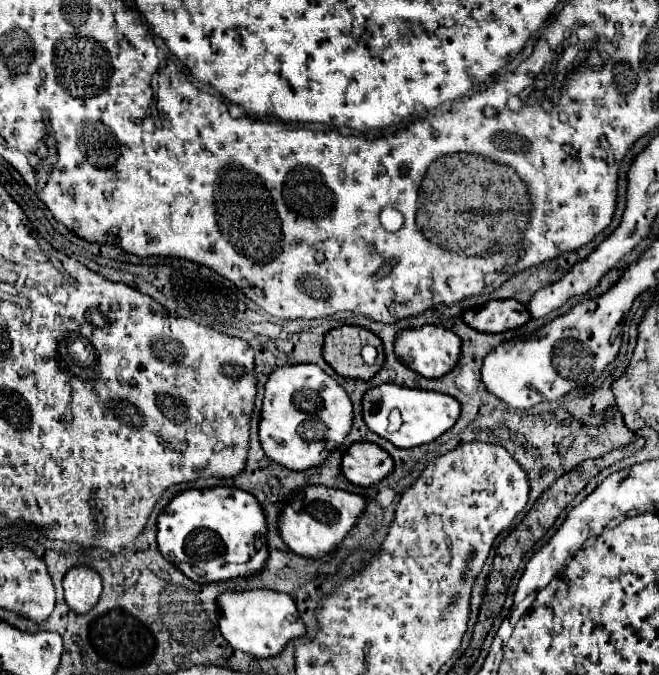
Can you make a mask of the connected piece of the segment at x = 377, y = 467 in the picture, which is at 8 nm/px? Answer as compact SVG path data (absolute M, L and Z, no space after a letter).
M357 442L343 454L343 474L357 486L373 486L395 468L391 456L371 442Z

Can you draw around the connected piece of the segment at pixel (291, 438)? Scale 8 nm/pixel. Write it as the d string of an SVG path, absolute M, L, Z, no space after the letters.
M317 364L285 366L269 376L259 422L259 440L271 460L295 472L319 466L339 448L351 432L351 426L353 404L349 394Z

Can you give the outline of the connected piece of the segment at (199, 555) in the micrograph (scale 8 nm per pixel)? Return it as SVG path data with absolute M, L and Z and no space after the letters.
M229 486L185 490L157 518L157 544L161 554L167 560L173 556L173 564L197 584L261 574L263 564L267 564L267 520L263 506L245 490Z

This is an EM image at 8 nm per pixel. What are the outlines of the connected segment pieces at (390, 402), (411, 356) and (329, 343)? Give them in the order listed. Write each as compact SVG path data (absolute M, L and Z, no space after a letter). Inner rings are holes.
M383 384L383 386L371 388L363 396L365 424L375 434L393 442L397 448L413 448L413 446L429 444L429 442L437 440L441 434L445 434L447 430L451 430L455 426L459 412L461 412L461 404L457 404L457 400L447 394L427 392L427 390L417 390L417 388L403 388L403 386L395 386L395 384ZM391 408L401 410L401 416L403 416L401 428L393 434L387 432L387 416L389 416Z
M423 326L419 330L403 330L395 342L395 354L403 364L407 364L411 370L419 372L425 378L441 378L447 372L459 364L461 358L461 346L463 342L455 332L443 328L443 326Z
M341 326L331 330L325 336L323 356L339 376L353 380L371 380L379 372L379 368L383 368L385 360L383 342L373 332L359 326ZM367 344L375 346L379 352L375 364L371 366L361 358L361 350Z

